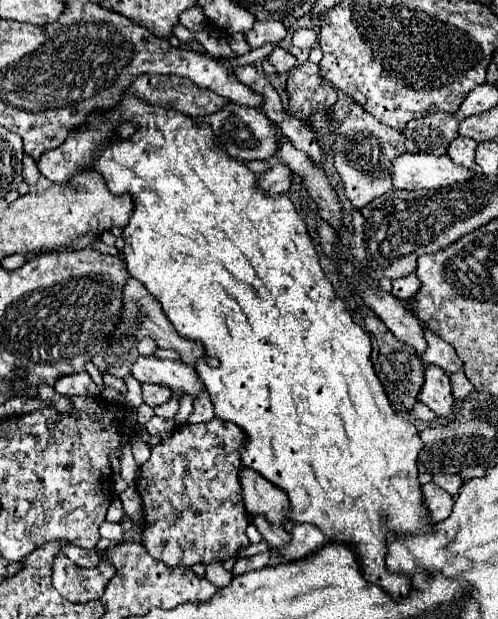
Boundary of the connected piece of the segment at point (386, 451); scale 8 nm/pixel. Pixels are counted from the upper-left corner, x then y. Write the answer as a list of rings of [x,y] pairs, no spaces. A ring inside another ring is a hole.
[[[123,96],[121,104],[113,110],[109,110],[105,118],[95,120],[85,130],[69,132],[65,144],[61,144],[55,150],[47,150],[37,160],[39,172],[57,184],[65,182],[67,176],[77,174],[77,172],[85,170],[87,166],[105,174],[107,186],[113,190],[113,194],[129,192],[133,196],[135,210],[133,210],[133,216],[129,220],[127,228],[123,230],[123,240],[125,240],[123,258],[127,262],[127,272],[133,278],[141,280],[145,284],[145,288],[149,288],[149,292],[161,302],[165,316],[169,318],[169,322],[181,336],[185,336],[189,340],[201,340],[205,344],[205,356],[215,356],[221,362],[219,368],[209,368],[201,358],[201,360],[197,360],[197,374],[211,394],[215,416],[237,424],[245,432],[245,444],[241,446],[241,452],[239,452],[241,462],[247,468],[259,472],[263,478],[267,478],[277,488],[287,492],[287,496],[289,496],[287,520],[289,522],[313,524],[325,534],[325,538],[327,538],[325,542],[349,544],[353,548],[353,552],[357,552],[357,558],[361,564],[361,574],[367,582],[381,586],[389,596],[393,596],[393,600],[407,598],[407,594],[411,590],[411,578],[405,574],[389,572],[387,564],[385,564],[385,554],[387,554],[389,532],[397,534],[397,536],[419,536],[419,534],[433,532],[433,522],[429,520],[429,512],[423,504],[423,490],[417,480],[417,476],[419,476],[417,456],[423,448],[423,440],[419,438],[419,430],[407,418],[401,418],[395,412],[393,404],[389,402],[389,398],[383,390],[383,384],[377,378],[375,368],[371,364],[369,334],[353,322],[343,300],[335,294],[333,284],[325,278],[319,258],[315,254],[311,236],[307,232],[307,226],[305,226],[303,218],[297,214],[291,200],[285,194],[265,196],[257,188],[255,174],[243,162],[229,158],[221,146],[213,144],[213,134],[209,132],[207,124],[195,124],[191,116],[181,116],[181,112],[173,112],[173,110],[165,112],[163,108],[149,108],[149,104],[141,104],[141,100],[133,100],[133,96]],[[121,120],[139,124],[137,132],[127,140],[115,140],[113,132],[109,132],[109,130],[115,130],[115,126]]]

